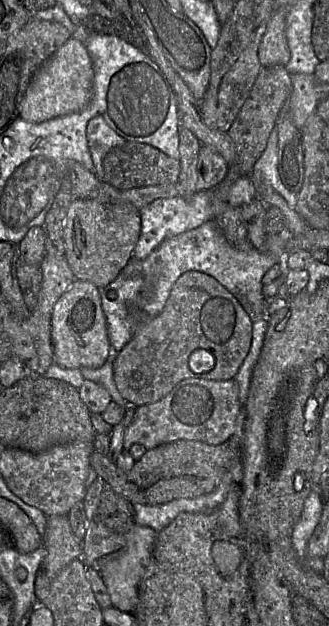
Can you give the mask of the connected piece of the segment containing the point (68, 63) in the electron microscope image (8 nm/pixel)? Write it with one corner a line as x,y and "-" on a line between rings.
70,37
35,72
20,106
19,117
41,123
52,118
78,112
91,101
94,68
84,42

